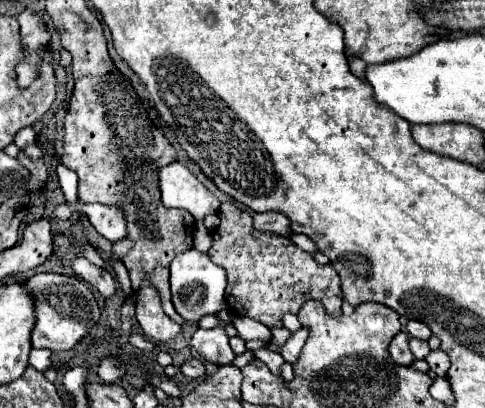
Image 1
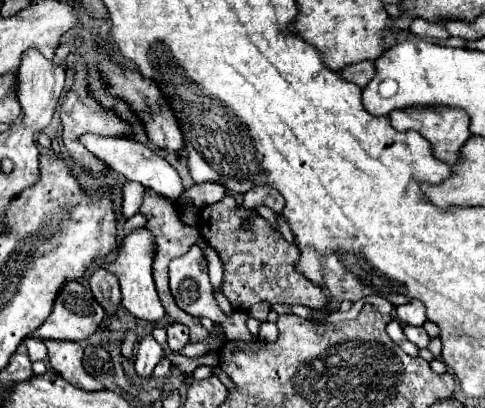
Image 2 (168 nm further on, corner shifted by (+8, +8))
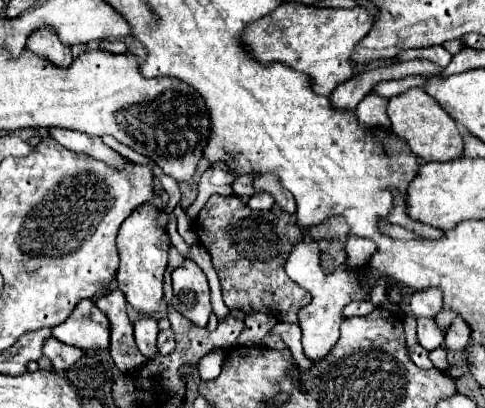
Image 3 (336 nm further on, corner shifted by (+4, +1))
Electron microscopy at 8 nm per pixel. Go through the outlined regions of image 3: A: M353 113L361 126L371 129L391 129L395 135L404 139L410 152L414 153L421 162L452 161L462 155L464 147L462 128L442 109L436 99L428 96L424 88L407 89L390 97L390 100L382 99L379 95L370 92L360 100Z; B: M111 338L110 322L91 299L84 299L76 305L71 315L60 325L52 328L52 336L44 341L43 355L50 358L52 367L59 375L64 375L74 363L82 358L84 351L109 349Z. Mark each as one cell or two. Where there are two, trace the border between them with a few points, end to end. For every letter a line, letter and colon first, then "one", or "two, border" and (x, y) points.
A: two, border (388, 100), (386, 113), (390, 128)
B: two, border (52, 336), (66, 344), (77, 346), (83, 351)

